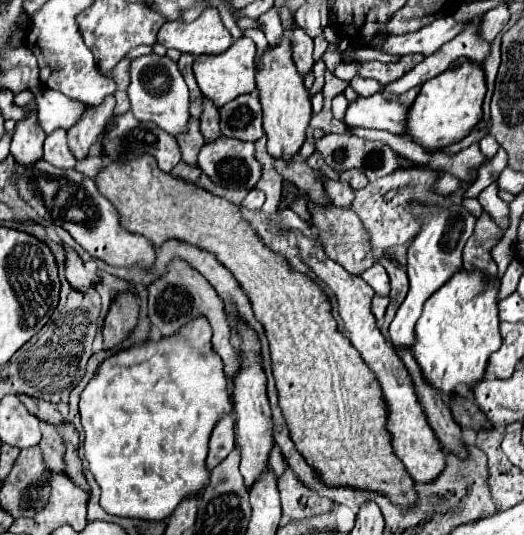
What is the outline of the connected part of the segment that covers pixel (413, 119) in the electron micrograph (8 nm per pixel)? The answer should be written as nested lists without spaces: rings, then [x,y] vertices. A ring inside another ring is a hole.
[[[462,62],[422,84],[422,90],[408,112],[406,134],[426,150],[438,150],[460,142],[482,120],[482,100],[486,96],[484,70],[480,64]]]

